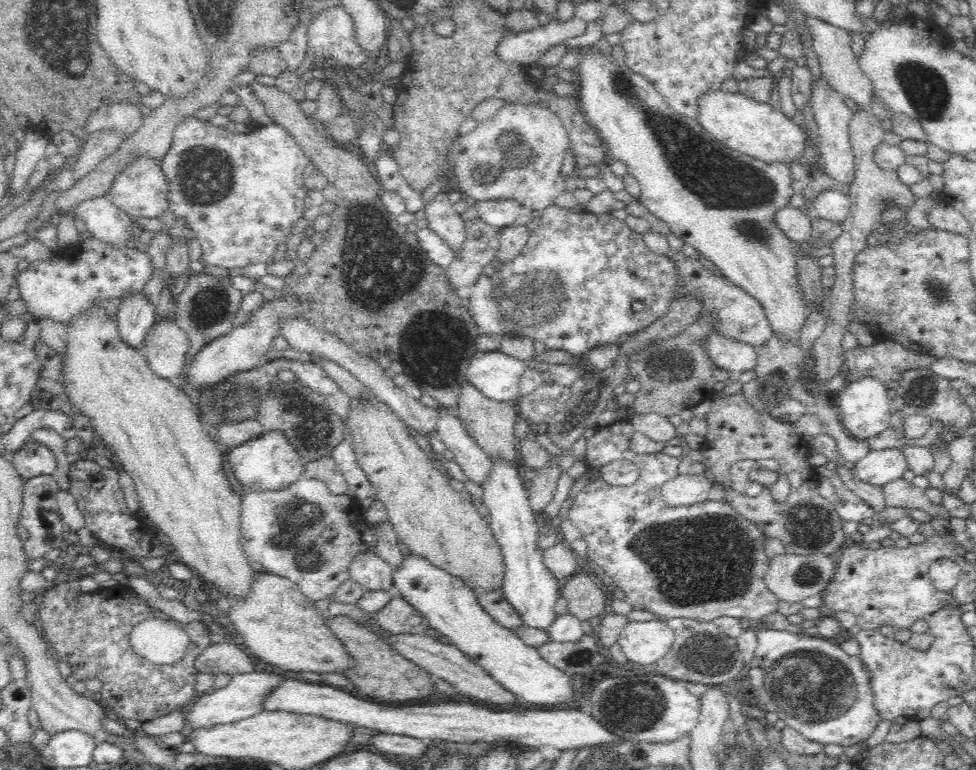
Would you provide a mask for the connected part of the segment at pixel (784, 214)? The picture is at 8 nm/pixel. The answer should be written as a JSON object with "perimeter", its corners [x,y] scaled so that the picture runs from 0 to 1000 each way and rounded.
{"perimeter":[[[801,270],[794,279],[794,292],[814,317],[831,312],[831,283],[822,271]]]}

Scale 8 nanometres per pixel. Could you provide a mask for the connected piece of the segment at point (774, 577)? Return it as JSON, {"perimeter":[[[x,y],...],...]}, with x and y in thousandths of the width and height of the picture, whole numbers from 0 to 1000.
{"perimeter":[[[804,717],[789,726],[784,745],[785,762],[797,775],[798,781],[805,781],[809,784],[821,782],[824,777],[834,774],[834,771],[842,773],[842,769],[853,753],[857,731],[857,719],[834,718],[824,722]]]}

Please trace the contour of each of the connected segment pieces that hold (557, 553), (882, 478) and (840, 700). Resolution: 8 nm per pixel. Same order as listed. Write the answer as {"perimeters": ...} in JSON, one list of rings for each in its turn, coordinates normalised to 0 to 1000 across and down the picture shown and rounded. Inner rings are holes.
{"perimeters":[[[[576,704],[556,714],[555,729],[575,762],[581,751],[593,742],[590,719],[585,710],[578,709]]],[[[919,582],[891,584],[873,605],[873,618],[900,634],[924,619],[930,609],[926,588]]],[[[776,814],[775,826],[776,840],[773,855],[763,870],[763,877],[770,891],[768,903],[774,912],[783,914],[787,925],[795,926],[809,947],[816,948],[831,964],[863,970],[888,964],[904,936],[904,931],[895,921],[891,874],[887,874],[880,851],[871,852],[861,843],[861,839],[855,839],[848,831],[826,829],[804,818],[785,818]]]]}

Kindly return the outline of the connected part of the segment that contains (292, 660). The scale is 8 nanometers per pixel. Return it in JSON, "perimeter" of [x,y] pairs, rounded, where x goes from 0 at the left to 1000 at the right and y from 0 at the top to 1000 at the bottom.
{"perimeter":[[[266,743],[256,761],[256,769],[252,774],[242,777],[237,782],[237,788],[230,799],[232,805],[236,805],[238,816],[246,823],[249,831],[249,842],[264,857],[270,857],[279,865],[297,870],[297,873],[342,873],[342,875],[352,877],[361,868],[361,856],[355,847],[355,840],[350,832],[342,826],[338,814],[334,812],[335,796],[329,795],[322,781],[314,777],[309,768],[298,753],[281,744]]]}

